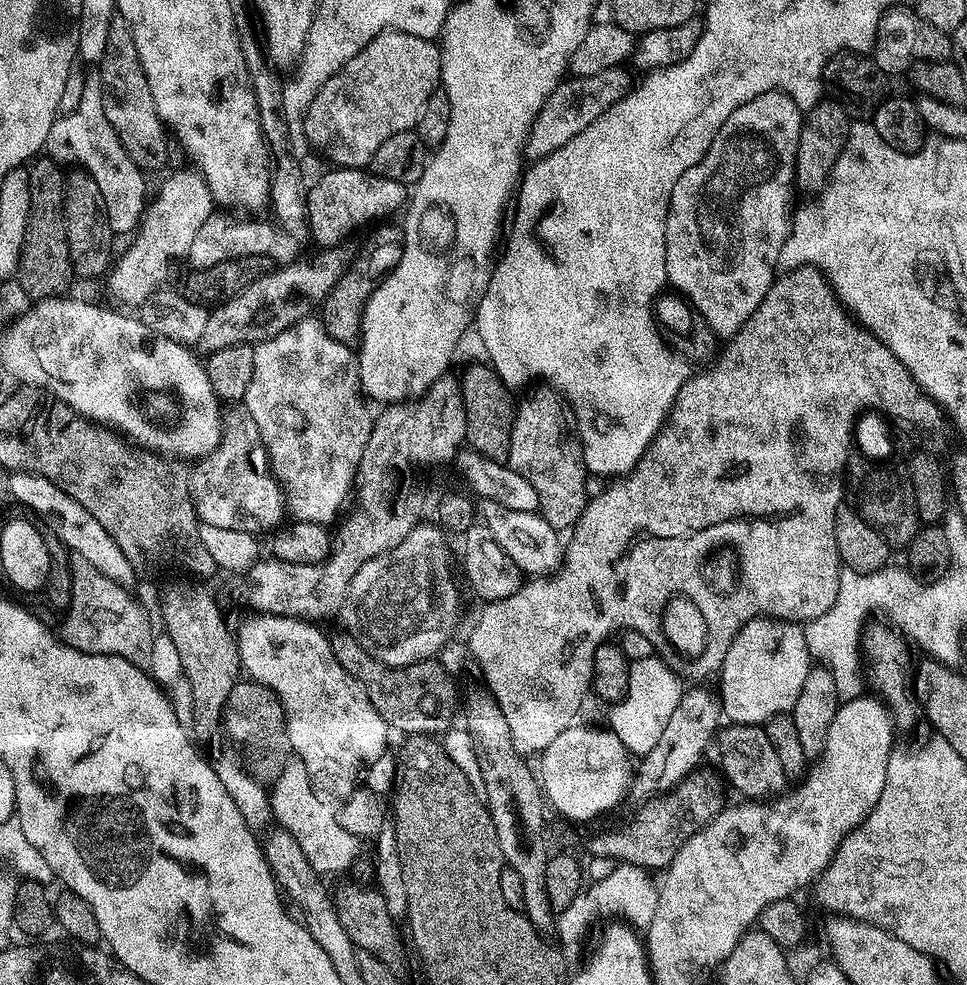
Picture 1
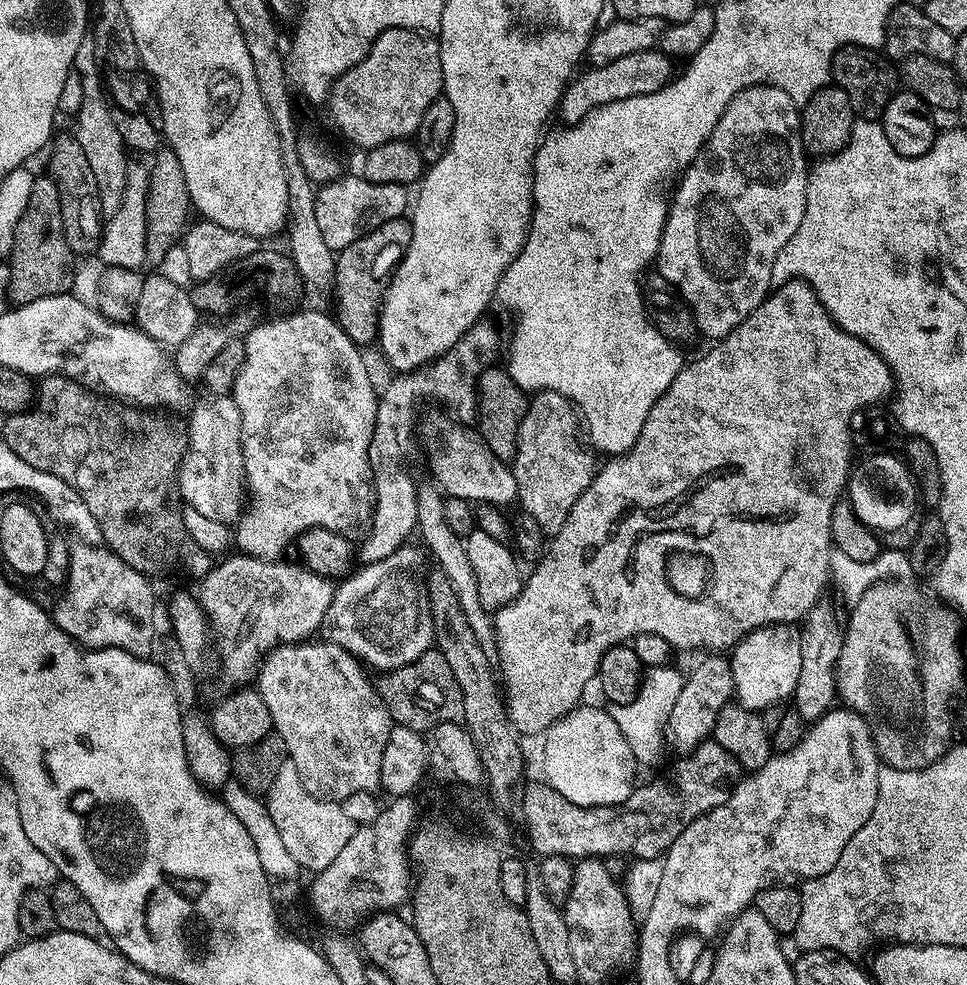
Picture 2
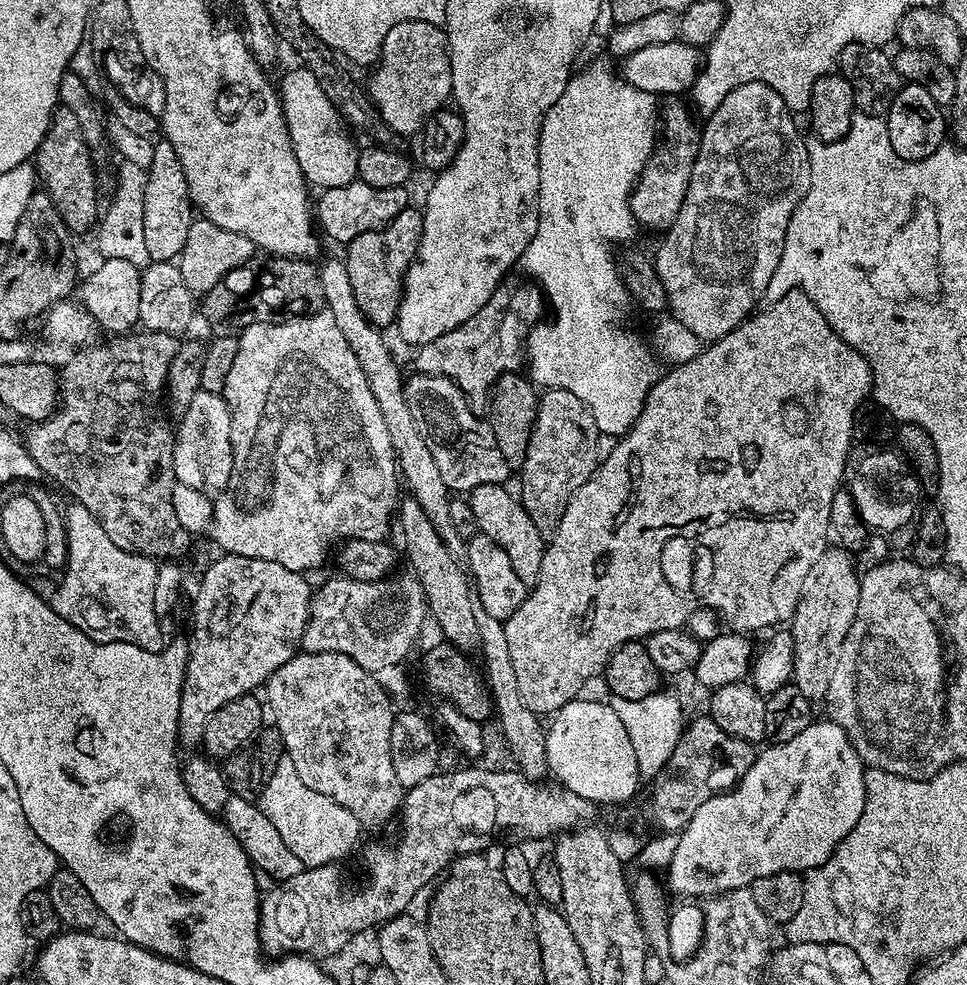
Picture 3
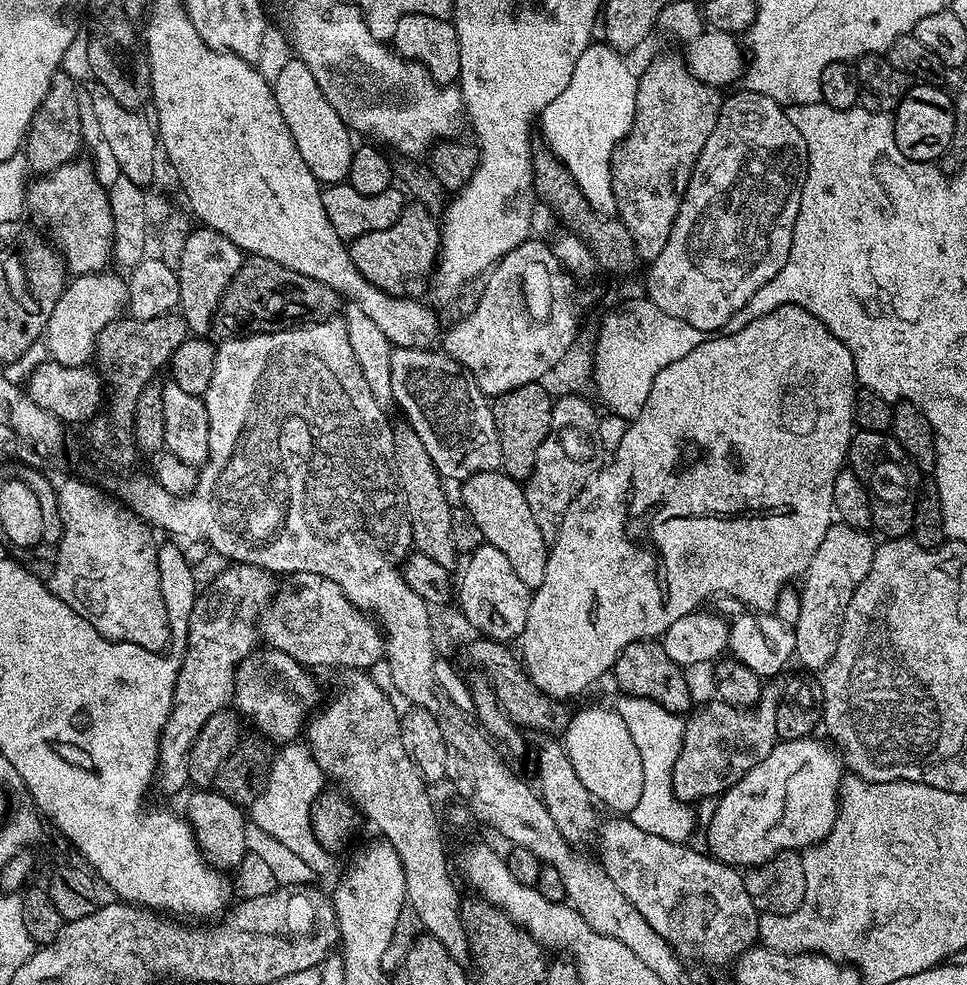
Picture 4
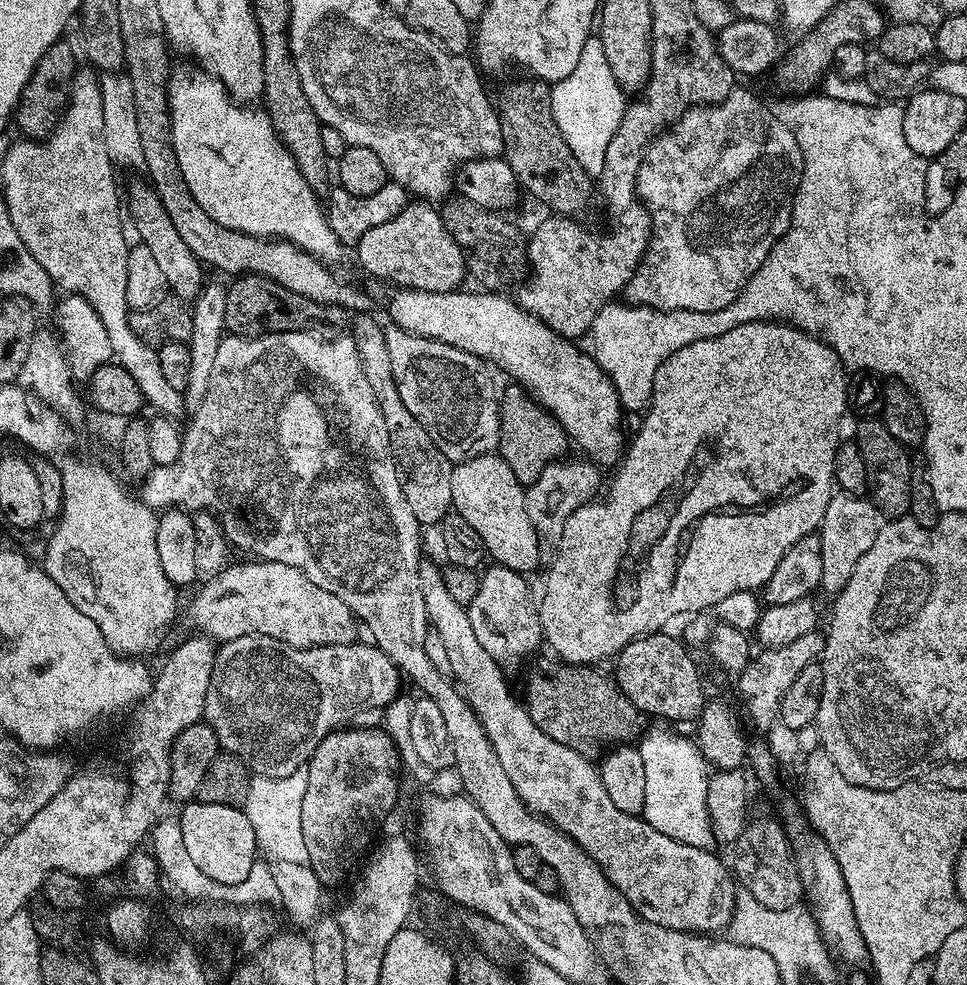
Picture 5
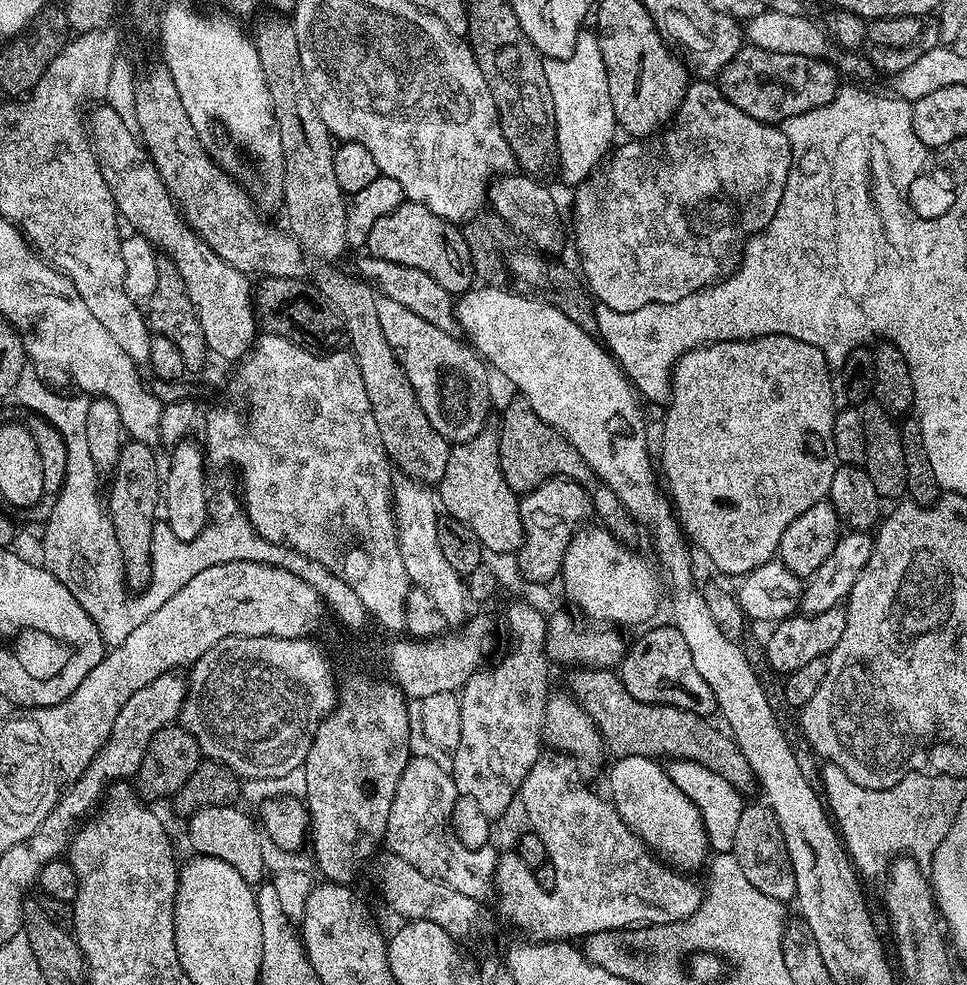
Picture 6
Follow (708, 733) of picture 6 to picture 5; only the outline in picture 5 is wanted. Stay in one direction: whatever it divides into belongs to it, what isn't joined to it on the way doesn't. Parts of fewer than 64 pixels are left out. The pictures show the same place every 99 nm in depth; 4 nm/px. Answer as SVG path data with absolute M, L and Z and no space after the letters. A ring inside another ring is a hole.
M559 658L551 659L538 661L529 670L528 677L524 680L522 703L527 708L534 726L538 726L538 730L550 734L554 742L562 742L562 746L570 746L576 752L581 752L589 758L595 757L596 743L599 740L605 740L608 746L624 746L641 735L642 713L632 705L630 698L626 698L626 694L622 694L622 690L609 673L607 676L604 672L596 672L600 670L592 666L565 664Z

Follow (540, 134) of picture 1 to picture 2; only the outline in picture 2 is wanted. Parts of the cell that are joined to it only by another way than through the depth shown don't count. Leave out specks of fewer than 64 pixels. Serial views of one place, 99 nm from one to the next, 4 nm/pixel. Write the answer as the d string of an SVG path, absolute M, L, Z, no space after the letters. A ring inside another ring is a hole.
M653 50L618 58L614 62L610 62L610 66L589 67L588 72L582 73L583 71L581 71L579 75L569 80L560 96L558 116L565 120L563 122L565 125L571 126L582 122L582 118L586 118L591 112L610 102L622 102L626 98L654 94L654 90L658 90L672 79L674 75L672 64L673 61L663 52Z

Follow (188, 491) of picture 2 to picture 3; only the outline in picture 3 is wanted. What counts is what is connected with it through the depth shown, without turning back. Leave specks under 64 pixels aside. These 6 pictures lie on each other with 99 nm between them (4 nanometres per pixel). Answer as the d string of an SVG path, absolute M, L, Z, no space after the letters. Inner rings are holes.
M201 390L194 394L192 403L183 412L180 425L174 428L174 474L177 481L212 494L219 488L227 489L232 478L232 423L227 402L219 392Z

